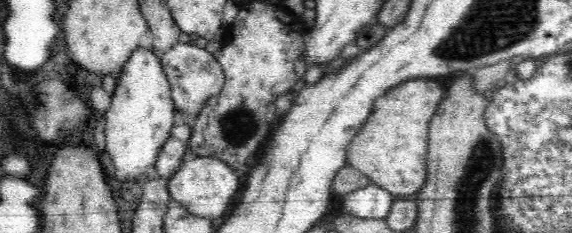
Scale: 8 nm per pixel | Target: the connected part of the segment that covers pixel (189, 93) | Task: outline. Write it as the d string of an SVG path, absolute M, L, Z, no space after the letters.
M190 43L175 44L164 53L159 54L163 73L170 83L170 96L175 106L175 112L188 112L192 118L198 117L204 102L218 95L225 84L225 76L214 53L208 53L205 48L196 47Z

